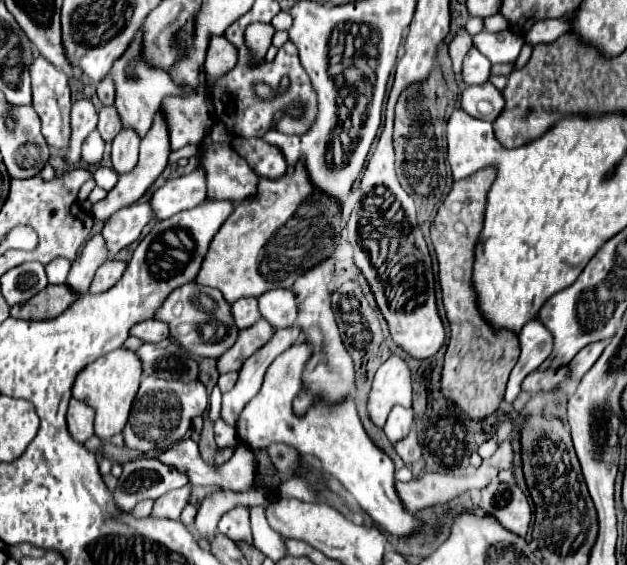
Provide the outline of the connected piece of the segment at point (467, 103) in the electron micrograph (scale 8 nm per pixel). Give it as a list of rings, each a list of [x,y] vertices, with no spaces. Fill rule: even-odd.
[[[487,81],[483,85],[467,87],[461,93],[461,109],[475,117],[475,119],[485,119],[485,121],[495,121],[497,115],[501,113],[505,101],[503,95]]]

